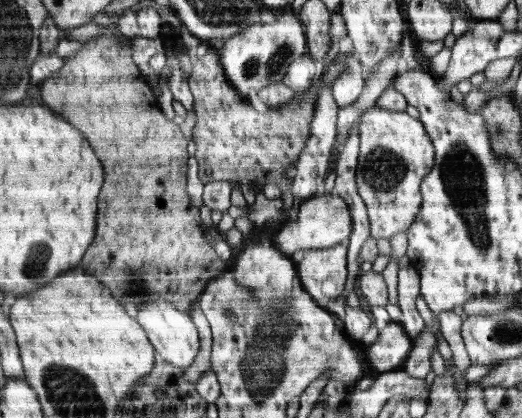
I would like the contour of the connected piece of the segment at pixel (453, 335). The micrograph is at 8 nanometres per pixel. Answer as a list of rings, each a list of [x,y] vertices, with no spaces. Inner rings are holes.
[[[452,310],[439,316],[441,335],[450,346],[450,350],[452,350],[456,367],[460,370],[462,376],[464,376],[466,368],[471,365],[471,361],[461,335],[462,325],[463,321],[461,317],[456,315]]]

